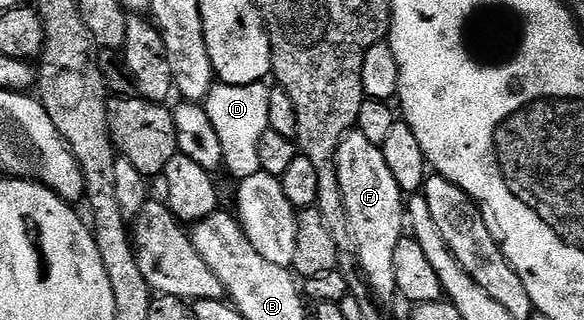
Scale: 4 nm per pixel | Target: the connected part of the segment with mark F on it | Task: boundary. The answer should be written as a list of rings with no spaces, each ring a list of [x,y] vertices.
[[[358,131],[346,134],[340,141],[333,154],[334,169],[339,197],[343,200],[343,213],[347,216],[347,229],[355,240],[355,253],[363,268],[362,280],[376,298],[394,298],[397,290],[393,275],[393,251],[405,233],[405,194],[389,171],[382,148],[369,143],[365,135]]]

